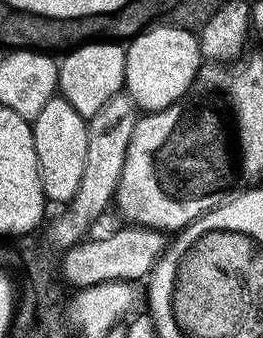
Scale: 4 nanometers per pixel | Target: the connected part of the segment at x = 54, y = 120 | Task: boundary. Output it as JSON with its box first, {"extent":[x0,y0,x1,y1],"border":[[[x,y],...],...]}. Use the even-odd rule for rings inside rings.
{"extent":[31,93,89,204],"border":[[[56,93],[31,123],[33,145],[37,149],[37,165],[41,173],[43,198],[49,202],[68,204],[77,193],[81,175],[85,168],[86,150],[89,148],[87,136],[88,120],[62,95]]]}

